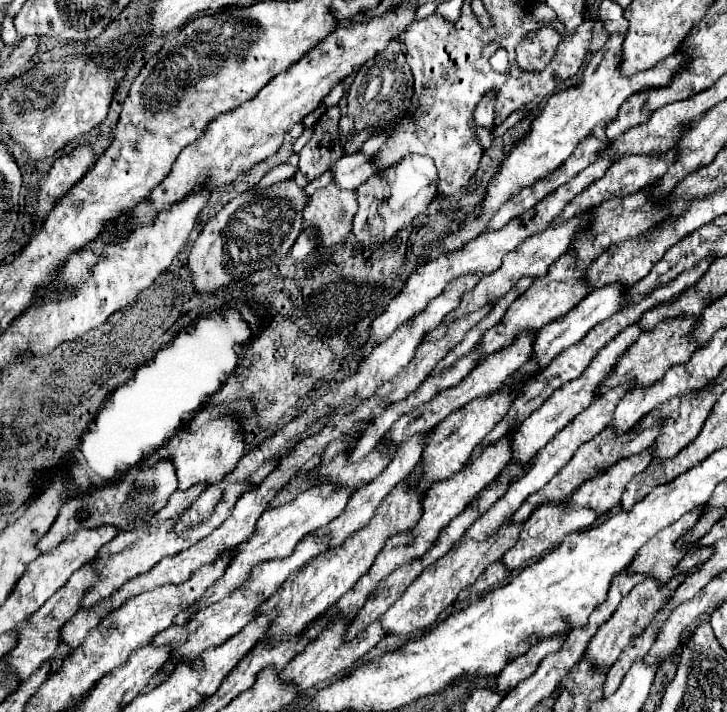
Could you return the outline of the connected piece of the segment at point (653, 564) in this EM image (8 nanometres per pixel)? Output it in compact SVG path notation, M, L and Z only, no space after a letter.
M697 507L695 511L689 511L687 515L683 515L683 519L675 521L671 527L665 527L663 531L659 531L659 535L655 535L655 539L649 539L641 549L639 549L639 555L635 555L633 563L629 565L633 571L643 571L647 573L649 577L655 575L655 579L659 581L669 581L671 577L679 575L681 571L689 571L689 567L697 565L697 563L705 563L709 557L711 557L711 547L699 547L699 551L691 551L693 543L687 543L687 549L681 549L681 547L675 547L675 539L679 539L679 535L683 535L683 531L691 529L697 521L699 521L699 515L703 513L703 507Z

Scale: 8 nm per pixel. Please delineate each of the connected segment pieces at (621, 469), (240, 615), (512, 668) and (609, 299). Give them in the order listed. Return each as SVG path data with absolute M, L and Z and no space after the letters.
M651 447L641 451L635 457L633 455L623 457L619 459L617 465L607 467L603 475L595 475L595 479L589 479L587 483L583 483L583 487L579 487L579 491L573 493L571 501L575 505L593 509L597 515L603 515L621 503L625 485L637 473L645 471L649 463L651 463Z
M309 535L303 539L303 543L299 543L299 547L295 547L295 551L287 559L271 559L267 563L259 563L259 567L255 567L255 571L251 571L251 579L247 579L247 583L243 583L243 587L235 589L227 599L221 599L219 603L199 609L185 625L171 625L167 631L161 631L159 635L153 637L153 643L157 647L171 643L173 645L171 661L185 659L185 661L195 661L195 667L201 667L201 663L199 663L201 651L205 651L209 647L217 647L219 643L225 643L229 637L239 633L251 619L255 619L259 615L261 603L265 603L285 583L285 579L293 571L301 569L309 559L327 551L327 543L329 543L327 537Z
M555 635L551 639L541 639L539 643L535 643L535 647L531 647L523 655L509 659L509 663L505 665L505 669L497 677L497 691L499 693L507 693L519 681L523 681L529 675L533 675L545 655L559 651L563 639L565 639L565 635Z
M601 287L599 291L591 291L583 301L579 301L567 315L563 315L563 319L555 319L555 323L549 323L547 327L543 327L543 331L539 331L537 339L535 339L535 353L533 357L537 359L537 363L541 365L541 369L545 369L553 357L557 357L565 347L571 347L575 343L579 343L579 339L583 339L583 335L587 335L587 331L591 331L597 323L609 319L615 311L619 311L619 303L623 303L623 291L627 287Z

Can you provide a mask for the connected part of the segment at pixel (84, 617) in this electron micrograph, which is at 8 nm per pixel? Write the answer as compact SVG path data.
M101 603L99 607L91 607L91 611L77 611L77 615L63 627L63 641L71 647L71 651L79 649L87 633L97 627L97 623L103 619L103 613L111 611L111 603Z

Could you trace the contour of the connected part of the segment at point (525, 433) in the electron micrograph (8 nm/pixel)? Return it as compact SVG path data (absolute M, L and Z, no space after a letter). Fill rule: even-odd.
M633 323L631 327L623 329L611 343L607 343L607 347L603 347L603 351L599 351L599 355L595 355L595 359L589 363L587 371L583 371L583 375L579 375L579 379L573 379L571 383L565 383L563 387L559 387L551 399L547 399L547 403L543 403L543 407L539 407L539 411L533 411L517 429L517 433L513 433L513 459L527 463L531 461L539 449L543 449L549 439L555 437L555 433L559 433L565 425L569 425L583 409L587 409L593 399L599 395L599 387L603 385L603 381L613 373L619 357L635 343L635 339L643 333L643 329L639 327L639 323Z

